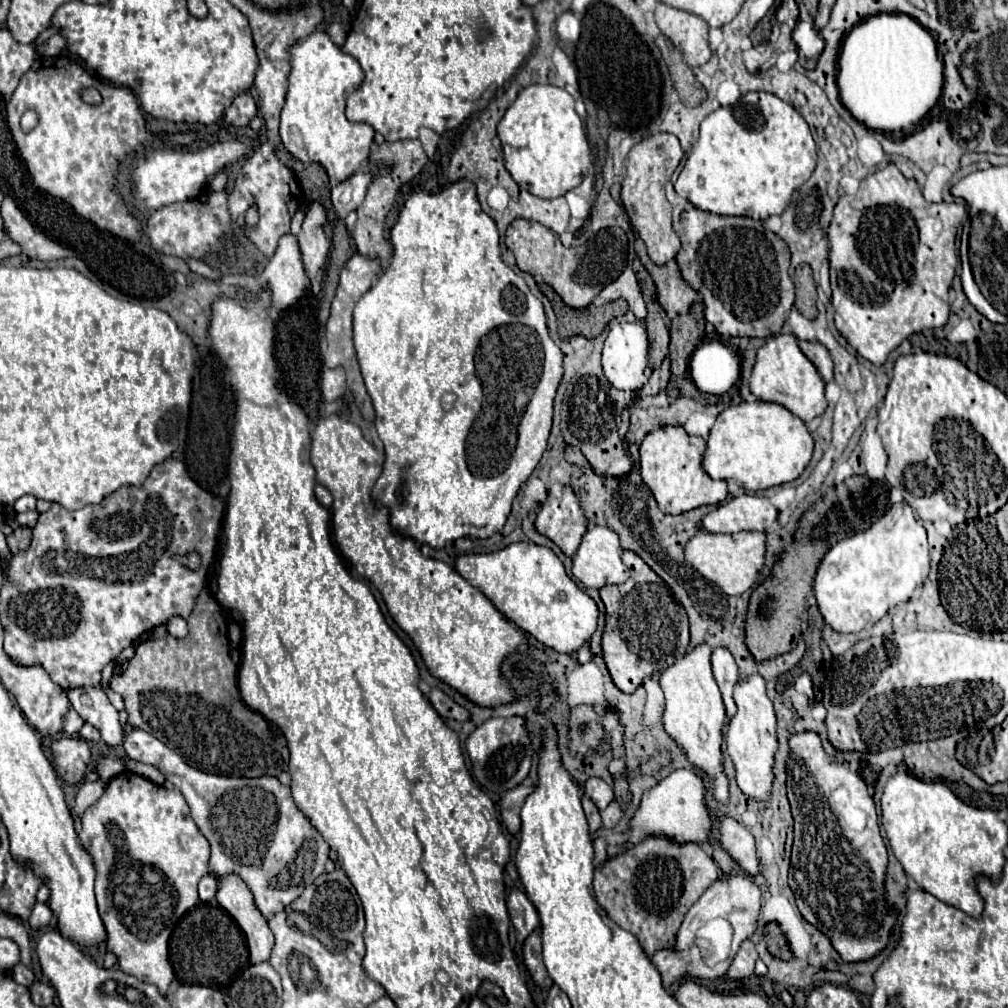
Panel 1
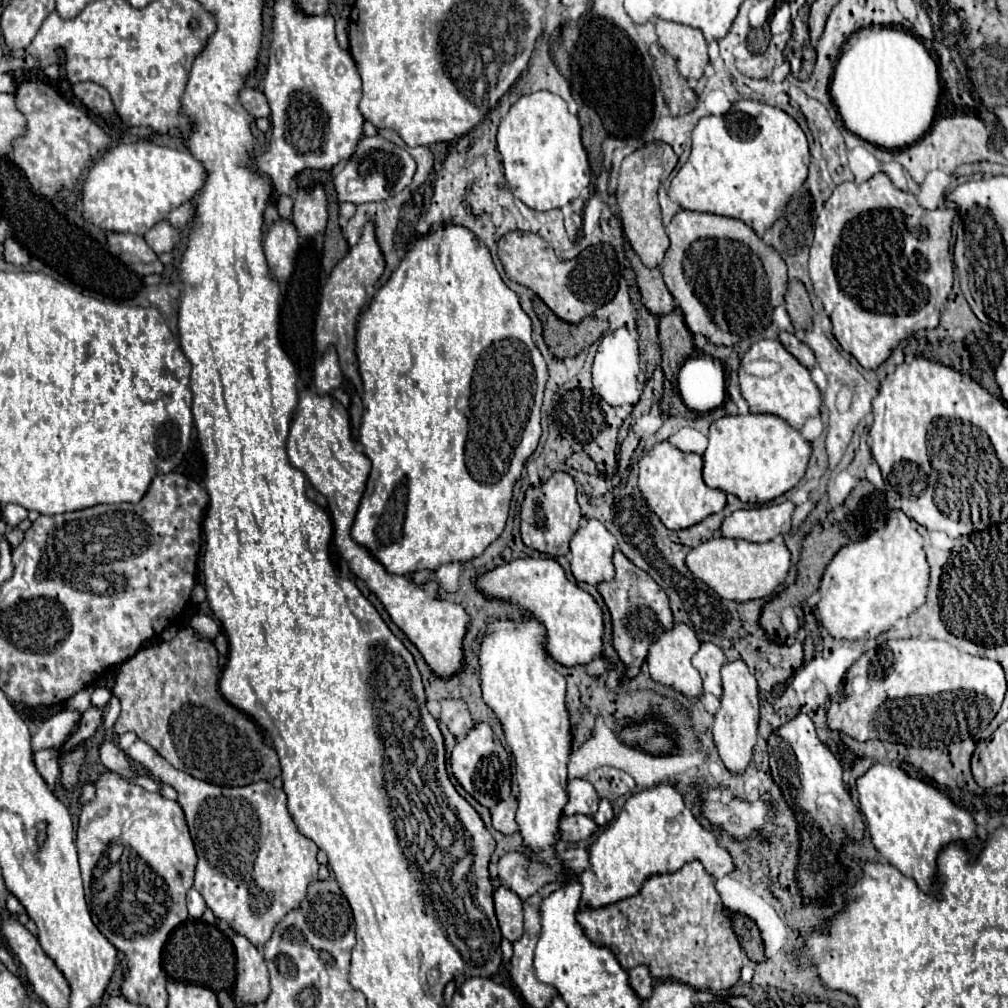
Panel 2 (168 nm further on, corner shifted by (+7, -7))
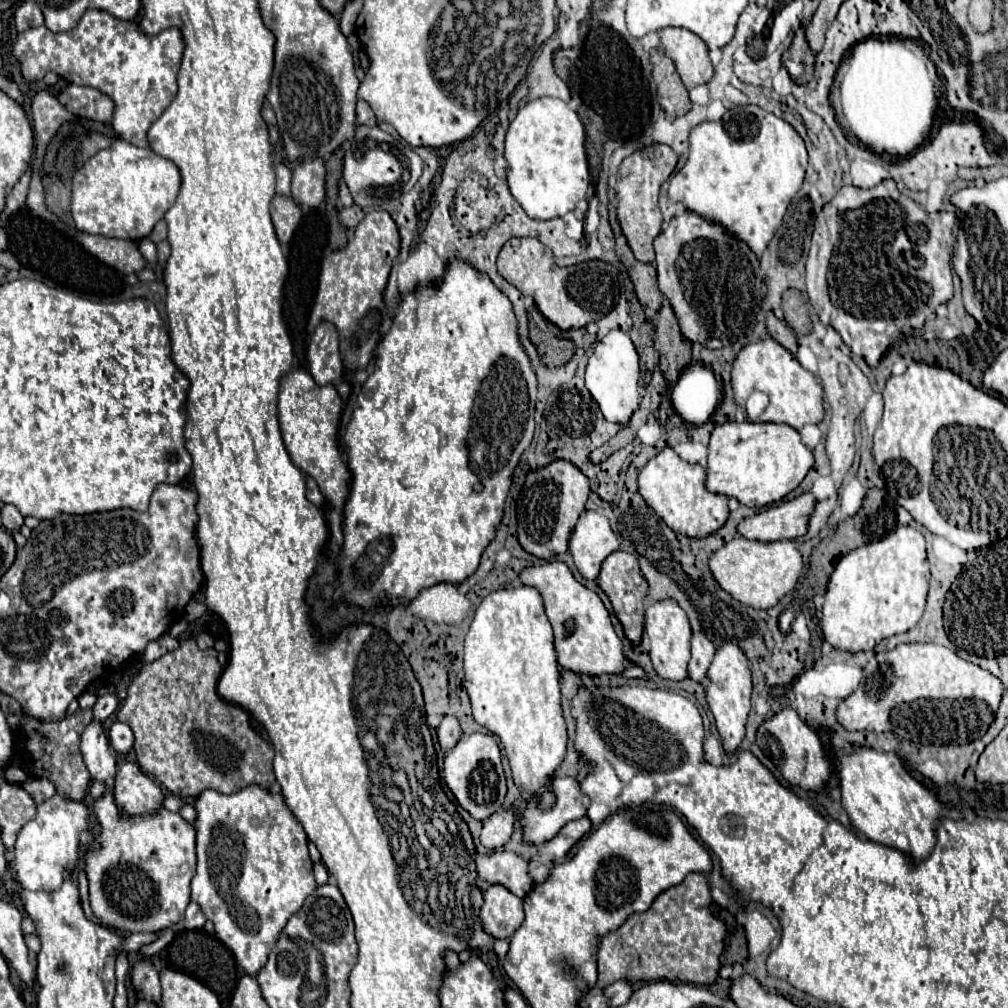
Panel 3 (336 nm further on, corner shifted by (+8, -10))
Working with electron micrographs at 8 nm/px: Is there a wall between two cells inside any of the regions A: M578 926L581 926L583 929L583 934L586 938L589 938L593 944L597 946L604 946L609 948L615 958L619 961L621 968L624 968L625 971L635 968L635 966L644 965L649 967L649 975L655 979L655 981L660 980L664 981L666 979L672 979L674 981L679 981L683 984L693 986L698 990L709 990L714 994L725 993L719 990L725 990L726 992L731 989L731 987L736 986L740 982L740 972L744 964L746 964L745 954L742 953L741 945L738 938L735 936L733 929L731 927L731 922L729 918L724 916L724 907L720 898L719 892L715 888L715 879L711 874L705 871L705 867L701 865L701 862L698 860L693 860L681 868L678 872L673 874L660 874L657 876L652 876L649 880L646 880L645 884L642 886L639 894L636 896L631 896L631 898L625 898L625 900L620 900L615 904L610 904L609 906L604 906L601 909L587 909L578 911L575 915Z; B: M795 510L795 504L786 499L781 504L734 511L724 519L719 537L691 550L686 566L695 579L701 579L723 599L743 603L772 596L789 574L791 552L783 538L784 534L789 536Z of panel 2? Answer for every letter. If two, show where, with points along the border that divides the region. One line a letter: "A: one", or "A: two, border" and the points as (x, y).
A: one
B: two, border (720, 535), (756, 542), (768, 541), (776, 537), (782, 539)

